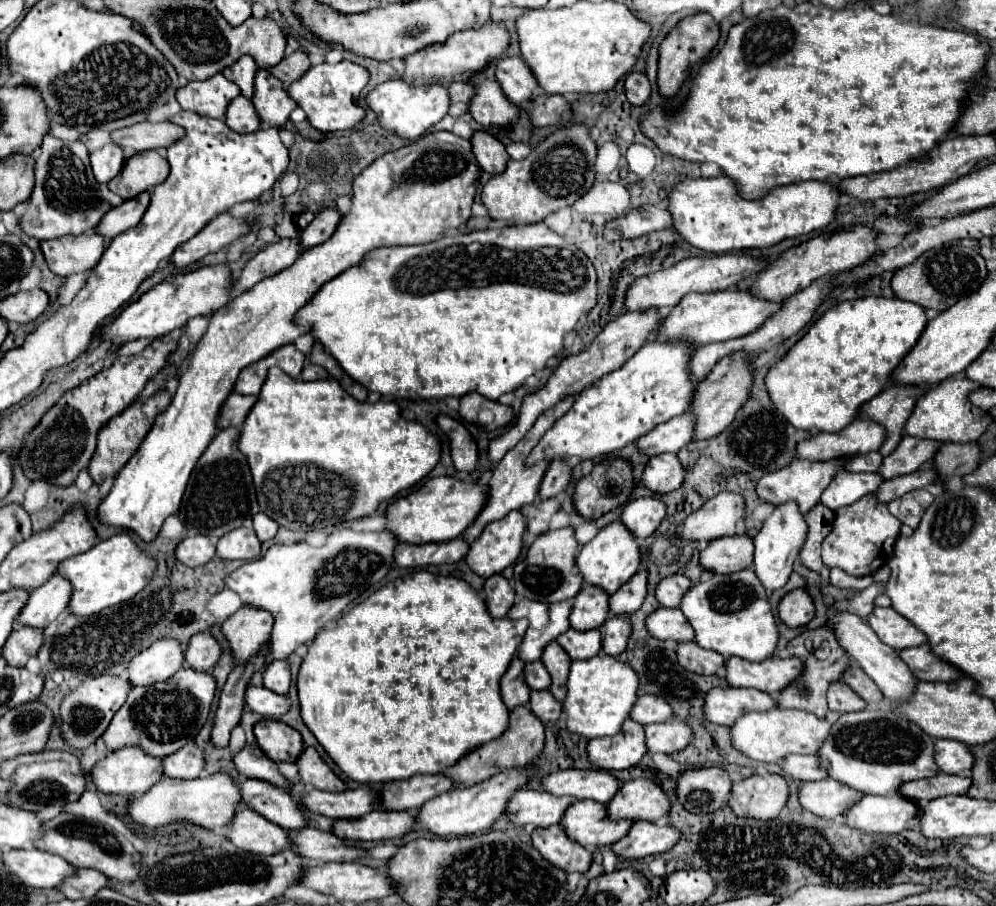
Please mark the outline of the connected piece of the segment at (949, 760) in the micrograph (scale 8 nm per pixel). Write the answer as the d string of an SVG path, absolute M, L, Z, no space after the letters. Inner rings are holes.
M937 740L935 742L935 762L945 774L965 776L971 774L975 758L967 744L957 740Z

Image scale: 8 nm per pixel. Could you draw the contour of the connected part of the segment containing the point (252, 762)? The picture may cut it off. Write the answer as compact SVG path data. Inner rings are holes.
M245 746L239 754L235 754L235 766L237 772L245 778L257 778L257 780L265 780L273 786L279 786L283 790L289 792L289 780L279 772L277 764L265 756L261 752L259 746Z

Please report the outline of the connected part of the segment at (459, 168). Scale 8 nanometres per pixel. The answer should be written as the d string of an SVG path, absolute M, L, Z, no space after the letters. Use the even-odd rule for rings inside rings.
M429 132L423 138L411 142L409 146L403 146L395 152L387 152L381 158L377 158L373 164L369 164L355 180L353 180L353 194L351 194L351 208L347 214L343 214L337 230L333 236L317 244L305 252L283 272L269 276L261 280L255 288L249 292L239 294L231 302L227 302L223 308L215 310L209 318L209 328L203 334L203 338L197 342L193 354L189 356L187 368L179 374L179 388L171 400L171 404L157 414L155 424L151 432L145 436L137 452L131 456L131 460L123 466L123 470L117 474L115 484L109 492L109 496L99 506L99 520L103 524L123 526L135 530L145 542L153 540L165 518L175 514L181 504L181 496L185 492L187 480L191 470L195 468L195 462L207 448L207 444L213 440L217 432L217 418L223 402L233 392L235 380L239 372L265 358L273 350L277 350L283 344L295 342L297 336L307 334L309 326L295 324L295 314L299 308L303 308L317 292L319 288L333 280L337 274L345 272L347 268L361 262L361 258L371 252L373 248L381 246L409 246L409 244L429 244L437 240L443 230L461 228L469 216L471 216L471 204L477 192L477 180L481 176L479 164L471 152L471 142L463 140L451 132Z

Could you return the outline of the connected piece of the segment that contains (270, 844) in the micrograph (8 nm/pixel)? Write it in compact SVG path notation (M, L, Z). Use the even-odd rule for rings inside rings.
M249 808L235 814L227 836L231 844L253 854L277 854L293 846L287 830Z

